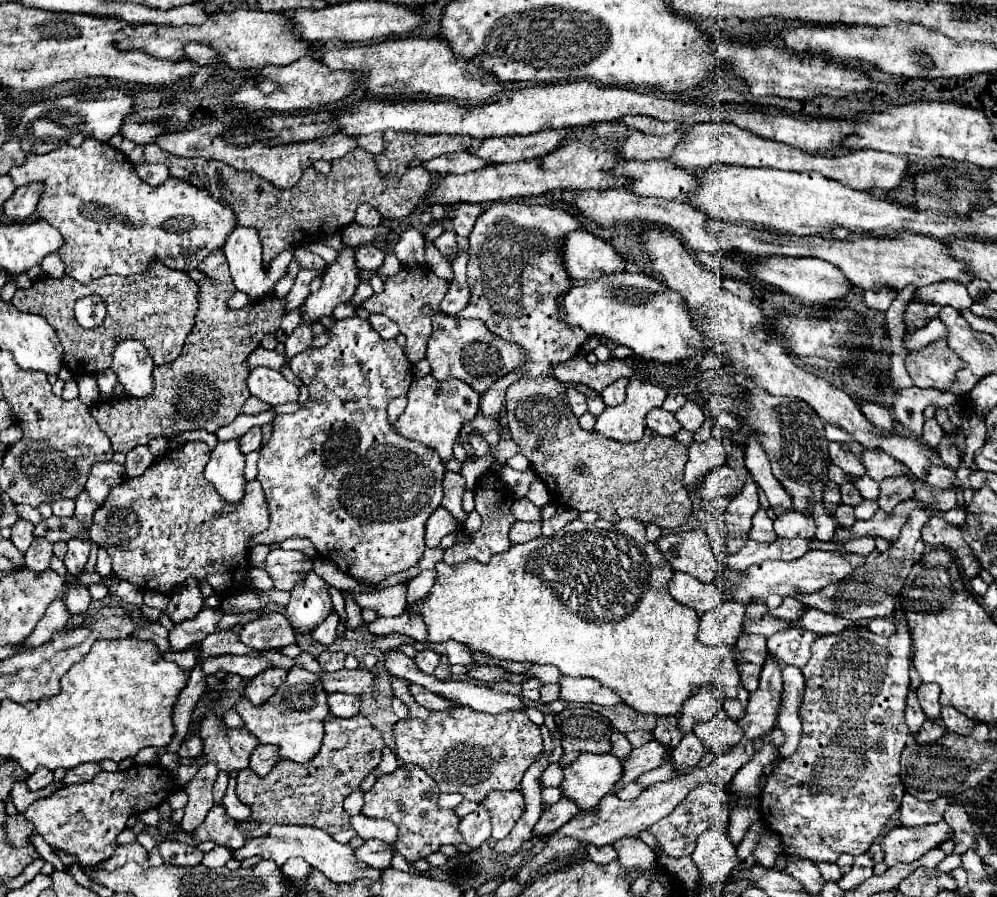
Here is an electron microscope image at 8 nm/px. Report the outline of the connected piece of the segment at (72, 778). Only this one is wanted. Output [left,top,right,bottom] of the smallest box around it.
[64,764,100,784]

